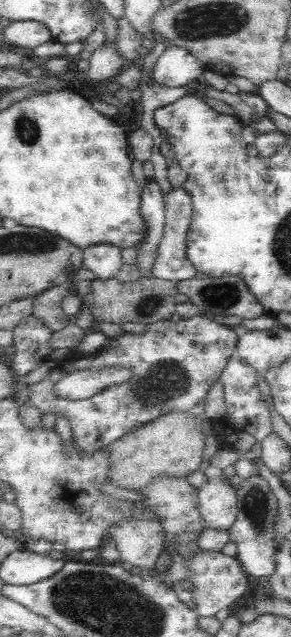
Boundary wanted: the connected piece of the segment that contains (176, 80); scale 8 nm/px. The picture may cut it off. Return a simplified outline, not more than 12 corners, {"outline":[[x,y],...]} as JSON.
{"outline":[[168,44],[152,75],[163,86],[201,81],[204,65]]}

